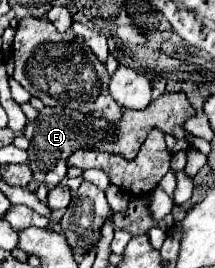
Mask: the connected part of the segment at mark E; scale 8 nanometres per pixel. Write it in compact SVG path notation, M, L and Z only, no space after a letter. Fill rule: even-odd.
M166 93L154 99L146 109L140 111L122 111L122 119L118 123L104 121L102 117L84 115L80 111L74 111L70 107L44 107L40 115L30 121L24 129L24 135L30 139L28 149L28 163L34 171L34 179L38 183L48 185L50 189L58 187L60 181L66 177L68 171L68 157L78 149L94 149L94 151L106 151L114 155L122 155L124 159L134 159L152 129L162 129L164 133L172 133L176 139L184 139L184 123L188 117L194 115L194 107L186 99L184 93Z

